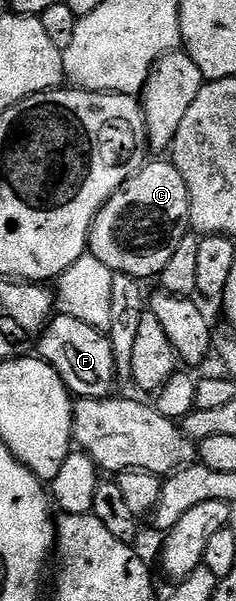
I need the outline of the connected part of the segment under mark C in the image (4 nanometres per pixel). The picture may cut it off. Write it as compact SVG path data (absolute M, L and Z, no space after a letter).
M162 158L153 162L143 164L140 171L131 176L108 202L98 217L94 219L94 225L90 231L90 243L88 245L89 255L100 258L104 266L108 266L111 272L119 276L133 276L135 280L143 282L149 281L149 276L161 277L164 265L168 258L172 258L172 253L176 251L176 246L188 235L188 225L190 222L190 199L188 198L188 186L180 174L180 170L173 162L162 161Z

